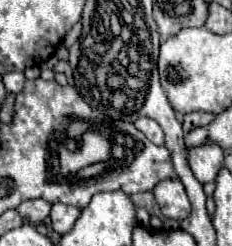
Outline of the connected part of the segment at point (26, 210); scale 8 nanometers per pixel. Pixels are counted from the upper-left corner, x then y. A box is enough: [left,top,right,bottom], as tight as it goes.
[17,199,51,225]

